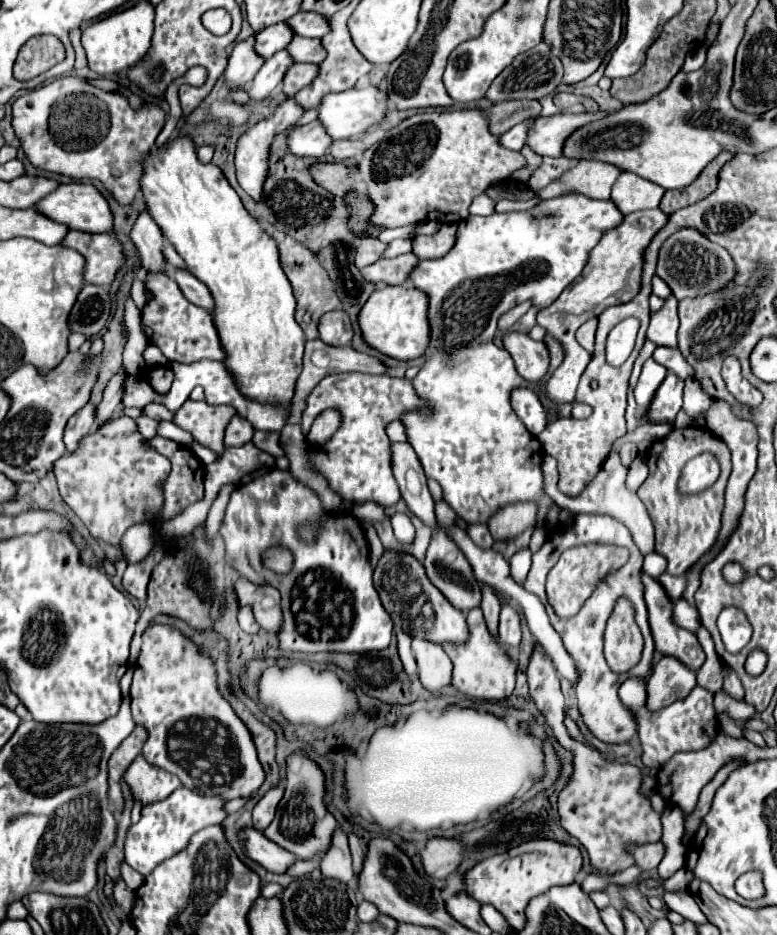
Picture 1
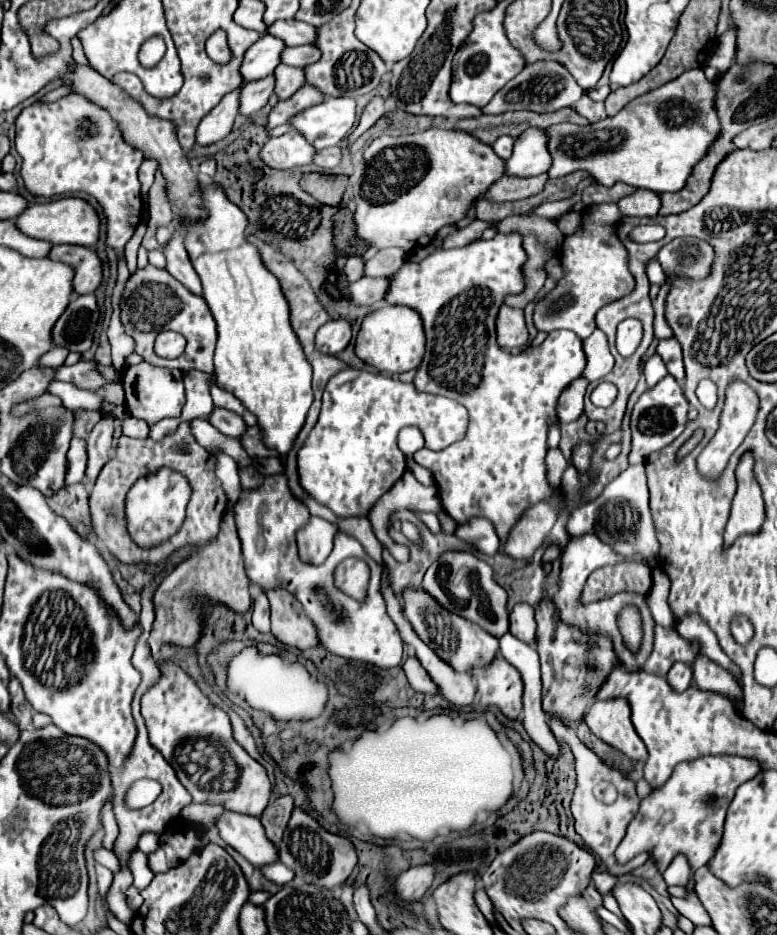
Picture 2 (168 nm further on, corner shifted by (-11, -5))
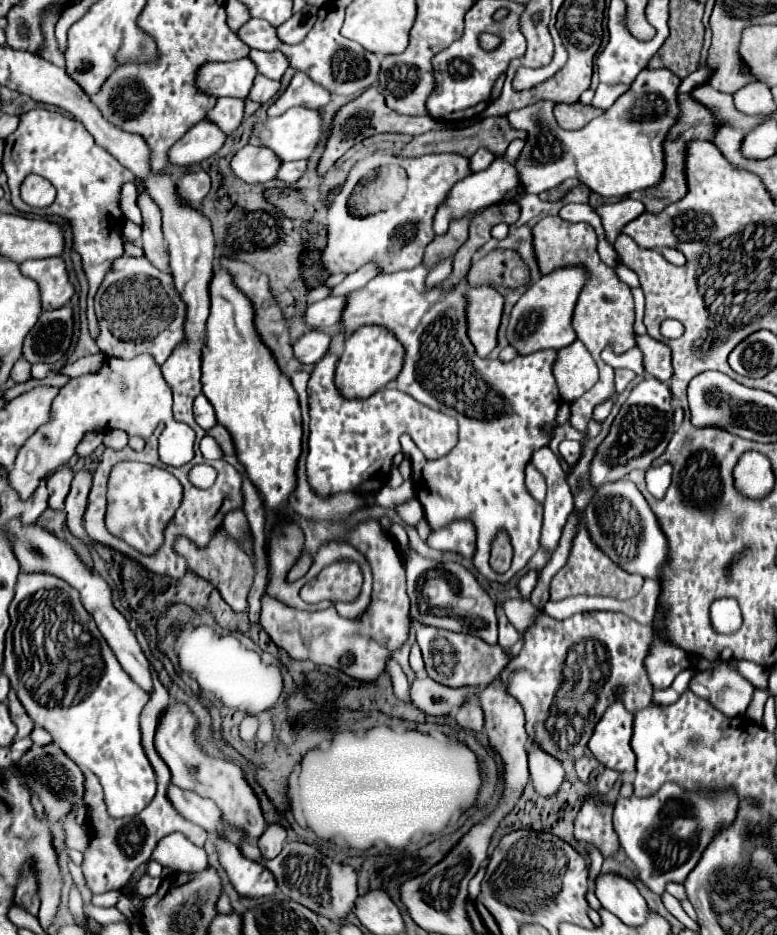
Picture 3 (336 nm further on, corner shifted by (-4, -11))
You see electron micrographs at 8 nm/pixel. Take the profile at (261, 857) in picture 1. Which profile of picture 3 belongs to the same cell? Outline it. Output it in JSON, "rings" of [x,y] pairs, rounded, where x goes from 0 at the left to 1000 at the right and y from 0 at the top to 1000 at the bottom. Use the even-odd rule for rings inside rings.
{"rings":[[[218,837],[215,842],[215,855],[220,857],[220,861],[243,878],[259,882],[261,887],[266,887],[269,891],[290,891],[295,897],[305,899],[313,895],[310,889],[305,887],[295,887],[287,876],[284,876],[284,867],[279,865],[279,861],[272,855],[261,855],[248,846],[238,846],[225,842],[223,837]]]}

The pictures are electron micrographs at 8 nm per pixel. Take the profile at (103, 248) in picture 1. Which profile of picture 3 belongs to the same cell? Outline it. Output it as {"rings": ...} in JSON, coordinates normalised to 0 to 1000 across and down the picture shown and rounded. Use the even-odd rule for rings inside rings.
{"rings":[[[79,275],[32,279],[24,283],[24,290],[32,296],[37,294],[37,298],[48,301],[55,330],[81,328],[94,318],[94,305],[89,303],[89,294]]]}

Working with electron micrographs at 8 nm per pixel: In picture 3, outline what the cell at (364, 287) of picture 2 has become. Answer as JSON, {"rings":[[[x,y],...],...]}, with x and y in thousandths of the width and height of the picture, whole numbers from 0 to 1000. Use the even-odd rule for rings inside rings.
{"rings":[[[421,318],[395,328],[390,337],[390,345],[400,352],[426,354],[436,345],[436,337],[444,328],[444,318]]]}

